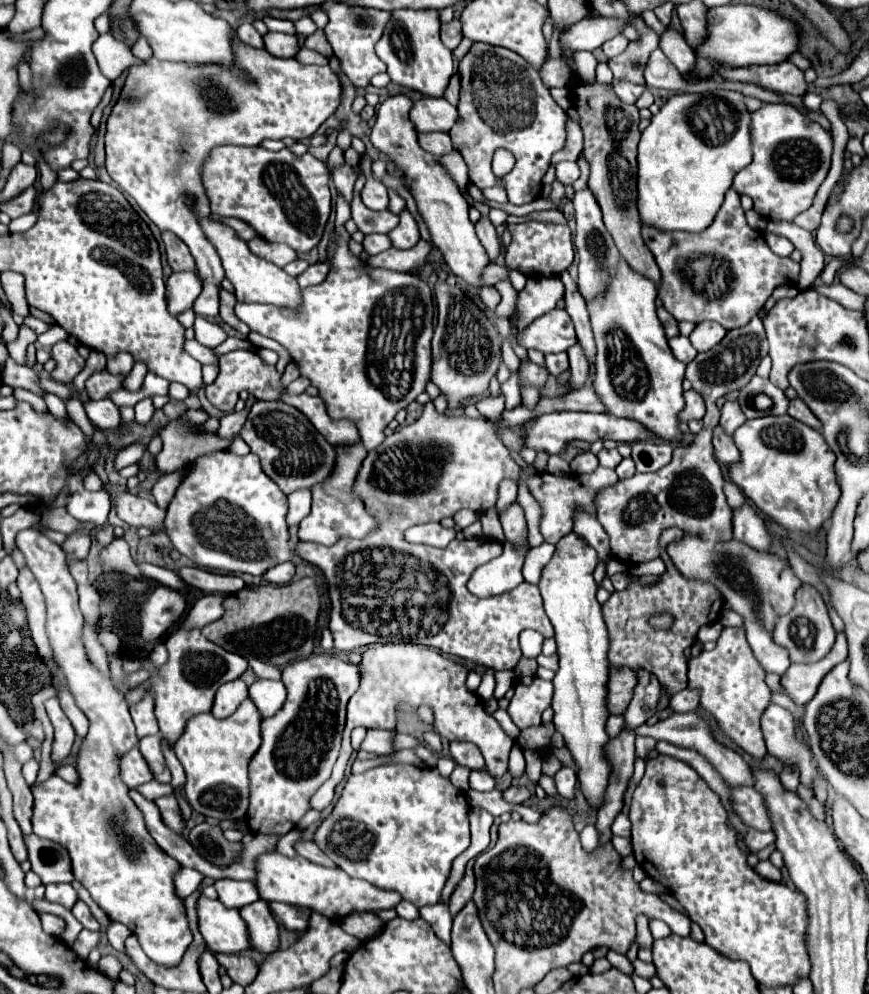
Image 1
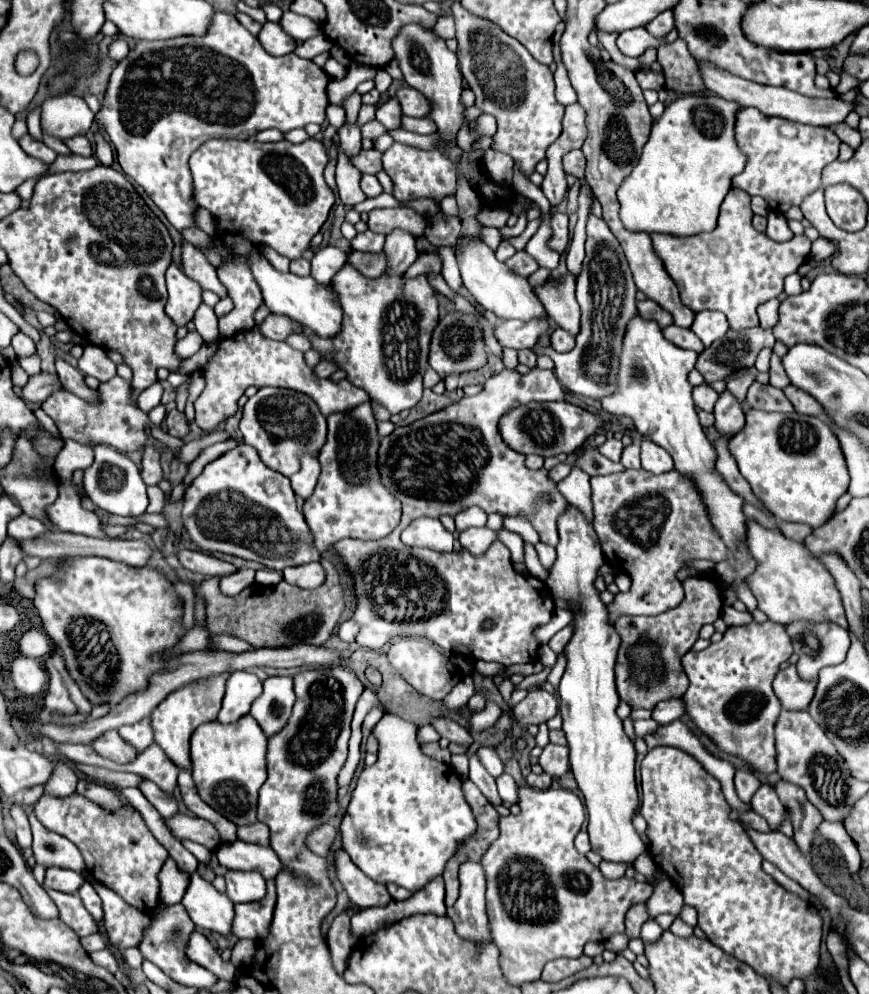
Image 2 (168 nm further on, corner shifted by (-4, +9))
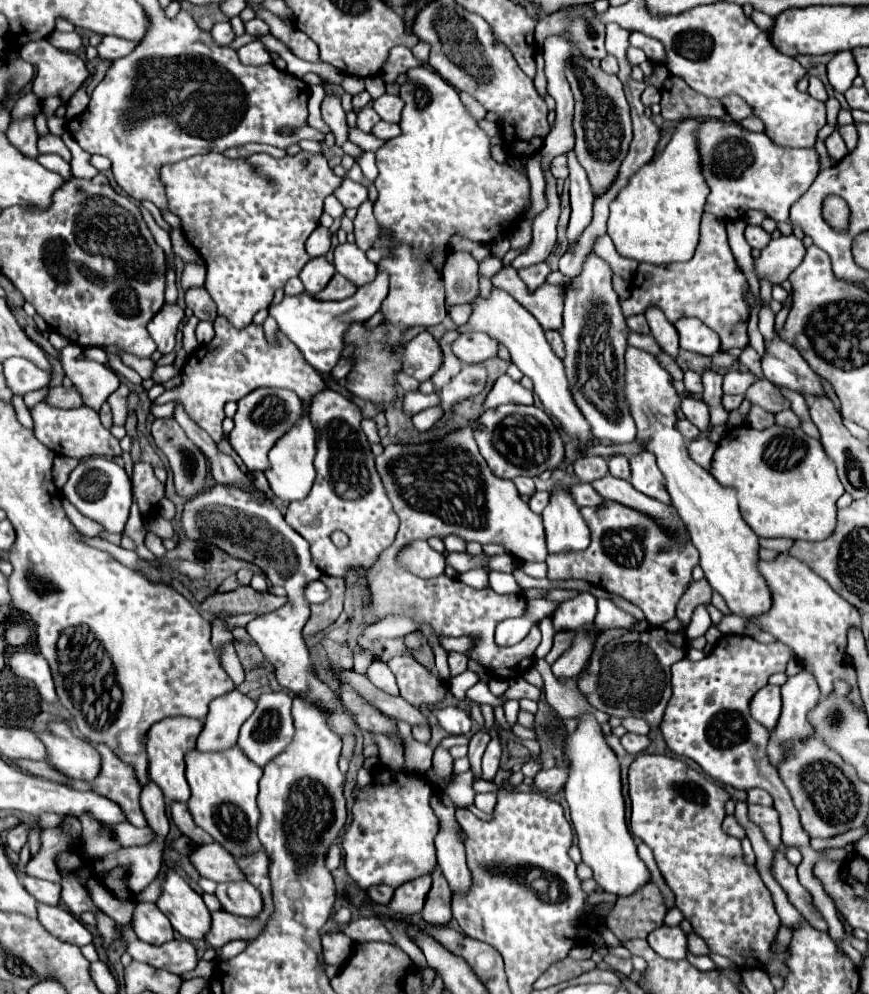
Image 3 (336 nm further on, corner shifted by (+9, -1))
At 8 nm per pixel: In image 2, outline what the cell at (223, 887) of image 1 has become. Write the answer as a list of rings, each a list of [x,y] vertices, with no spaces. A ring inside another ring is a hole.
[[[228,870],[226,878],[226,894],[232,902],[256,902],[266,894],[266,880],[260,872],[244,872],[244,870]]]

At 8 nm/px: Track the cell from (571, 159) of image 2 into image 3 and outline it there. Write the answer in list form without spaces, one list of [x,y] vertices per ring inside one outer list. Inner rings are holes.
[[[560,155],[559,158],[555,158],[555,162],[551,162],[551,174],[556,179],[565,180],[569,176],[568,162],[565,155]]]

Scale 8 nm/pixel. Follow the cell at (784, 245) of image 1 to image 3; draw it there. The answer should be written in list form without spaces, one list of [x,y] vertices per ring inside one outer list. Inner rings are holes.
[[[747,224],[747,228],[745,228],[745,240],[749,242],[751,248],[763,250],[763,248],[769,244],[771,236],[769,236],[761,226],[751,226],[751,224]]]

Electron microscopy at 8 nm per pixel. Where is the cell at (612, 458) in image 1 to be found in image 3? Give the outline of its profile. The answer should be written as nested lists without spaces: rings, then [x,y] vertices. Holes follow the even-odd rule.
[[[583,456],[583,458],[577,458],[575,464],[573,464],[573,468],[575,468],[577,478],[581,482],[587,482],[587,484],[593,482],[593,480],[603,478],[609,472],[607,462],[601,456]]]

